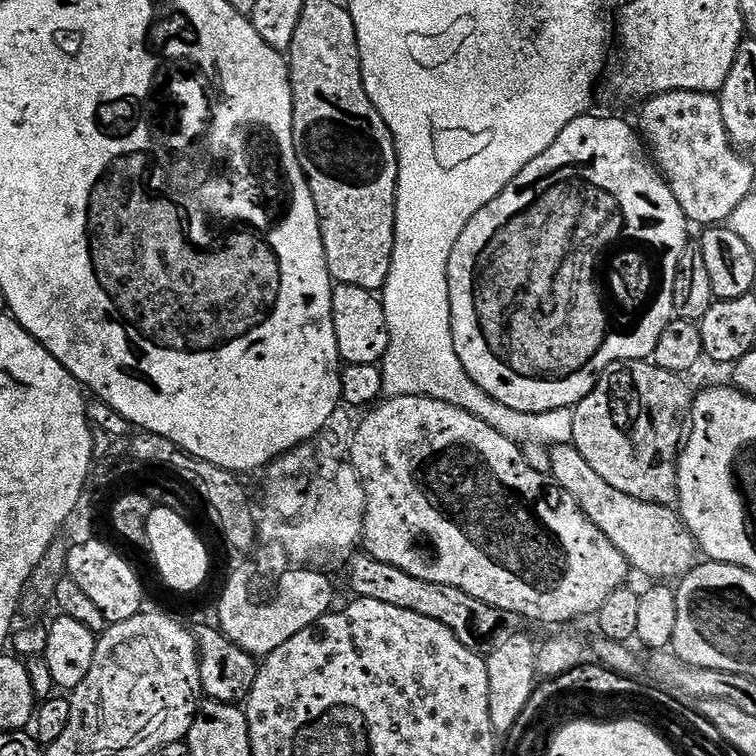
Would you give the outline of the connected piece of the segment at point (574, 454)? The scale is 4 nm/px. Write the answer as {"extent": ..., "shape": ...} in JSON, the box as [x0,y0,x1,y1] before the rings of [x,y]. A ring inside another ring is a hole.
{"extent":[550,446,700,580],"shape":[[[574,446],[553,447],[550,455],[555,483],[575,498],[579,508],[627,558],[633,571],[644,573],[653,580],[666,580],[668,576],[687,575],[700,562],[697,541],[685,523],[677,520],[671,505],[646,503],[614,490]]]}

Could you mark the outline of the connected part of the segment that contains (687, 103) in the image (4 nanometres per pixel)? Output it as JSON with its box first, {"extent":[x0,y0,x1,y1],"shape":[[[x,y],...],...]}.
{"extent":[639,90,754,228],"shape":[[[677,90],[661,92],[647,103],[639,131],[655,163],[673,181],[688,183],[689,190],[677,189],[675,193],[689,223],[707,228],[720,224],[716,216],[725,216],[729,221],[742,200],[753,195],[754,188],[751,166],[728,138],[719,99],[710,92]]]}

